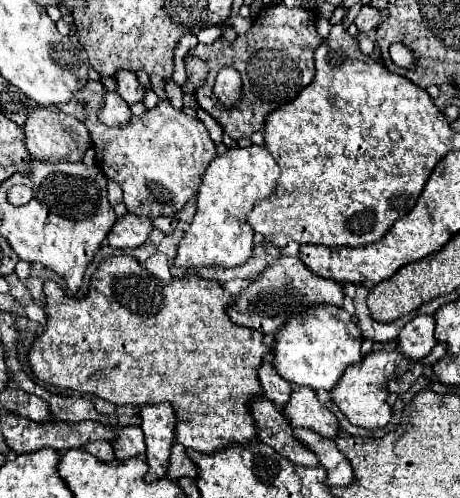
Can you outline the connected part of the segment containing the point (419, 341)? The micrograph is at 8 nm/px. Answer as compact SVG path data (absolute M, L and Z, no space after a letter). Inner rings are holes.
M431 315L413 317L397 335L397 351L411 361L419 361L437 343L433 337L435 319Z

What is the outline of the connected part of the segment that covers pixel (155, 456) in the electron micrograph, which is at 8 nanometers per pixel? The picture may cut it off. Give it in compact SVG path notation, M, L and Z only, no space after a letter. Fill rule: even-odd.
M169 403L157 405L143 405L141 407L141 429L145 433L147 445L147 465L149 471L145 473L145 481L157 481L165 475L165 465L169 465L169 449L175 441L175 413Z

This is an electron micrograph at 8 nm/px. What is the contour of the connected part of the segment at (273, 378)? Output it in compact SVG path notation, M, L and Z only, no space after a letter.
M269 355L263 359L263 363L257 369L257 377L259 383L263 387L263 395L277 407L285 407L285 401L289 401L289 393L293 391L291 385L287 381L281 381L281 377L277 377L273 363L269 359Z

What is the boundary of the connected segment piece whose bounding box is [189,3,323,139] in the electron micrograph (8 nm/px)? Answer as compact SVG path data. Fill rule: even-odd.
M283 3L263 7L259 13L257 21L253 27L245 33L239 35L235 41L225 41L217 39L211 45L197 43L195 49L189 53L205 61L209 67L207 77L203 79L201 87L195 91L199 107L203 107L217 123L223 127L223 131L233 137L251 137L255 131L263 131L265 117L277 109L281 103L287 103L299 95L305 85L311 83L315 75L315 65L313 65L313 51L323 43L323 39L317 35L315 29L315 13L299 7L285 7ZM223 67L235 67L241 73L241 103L233 107L223 107L221 101L213 93L213 83Z

